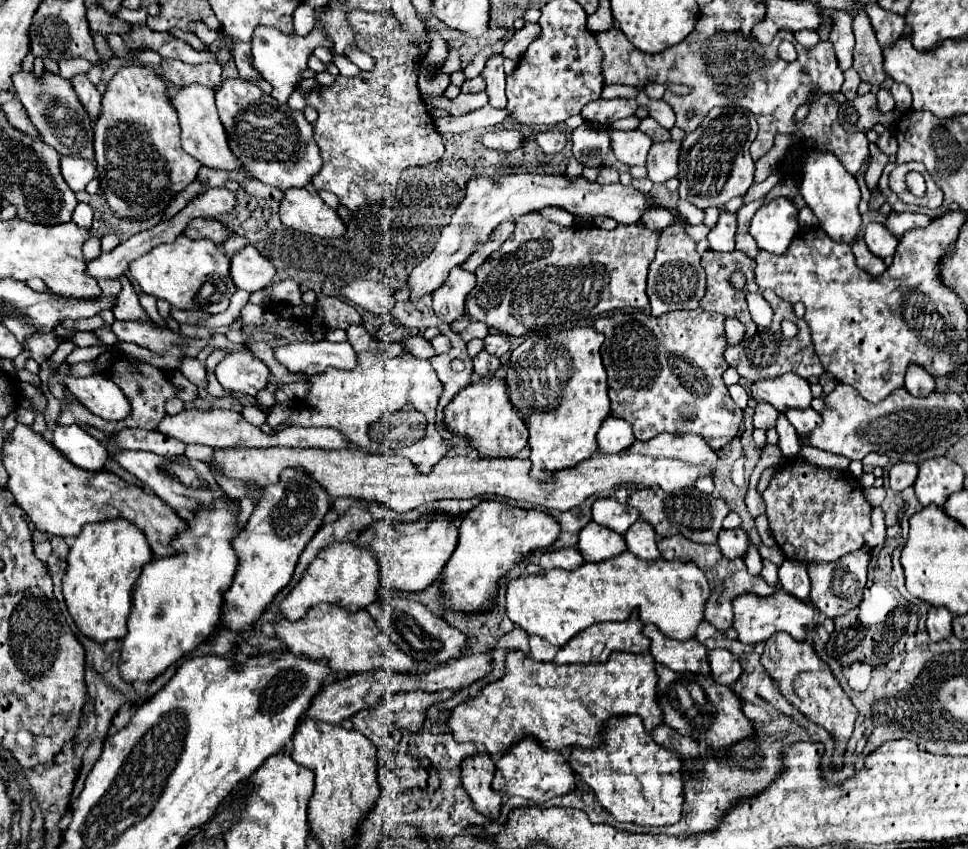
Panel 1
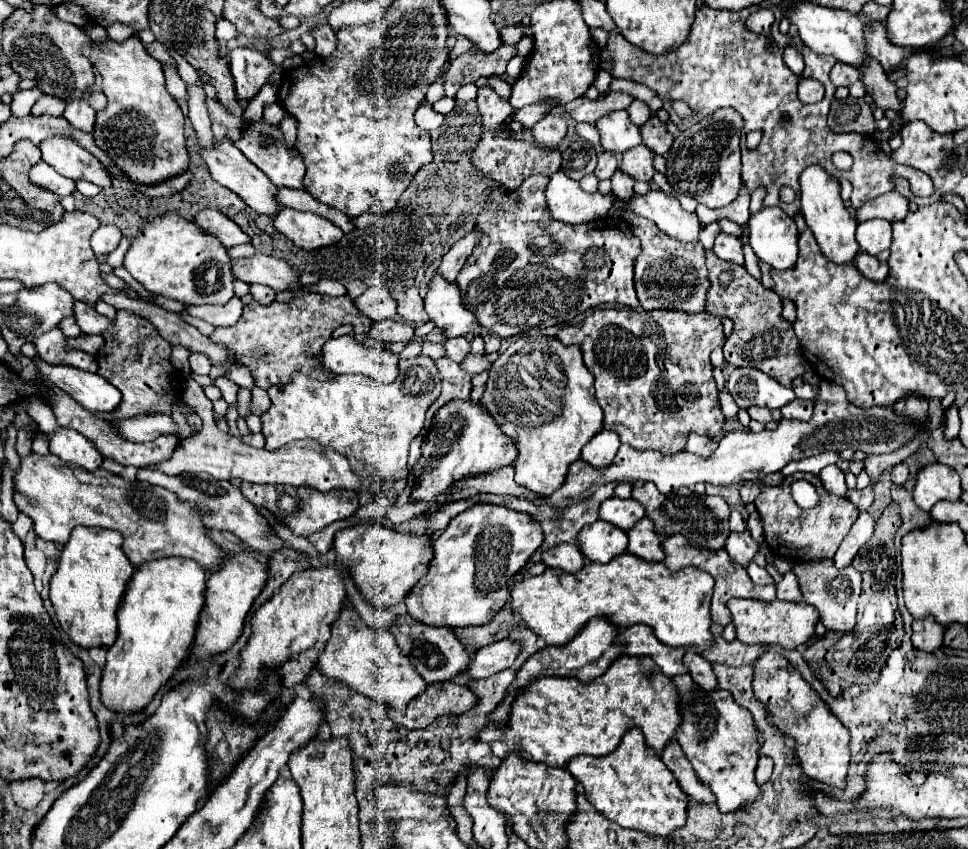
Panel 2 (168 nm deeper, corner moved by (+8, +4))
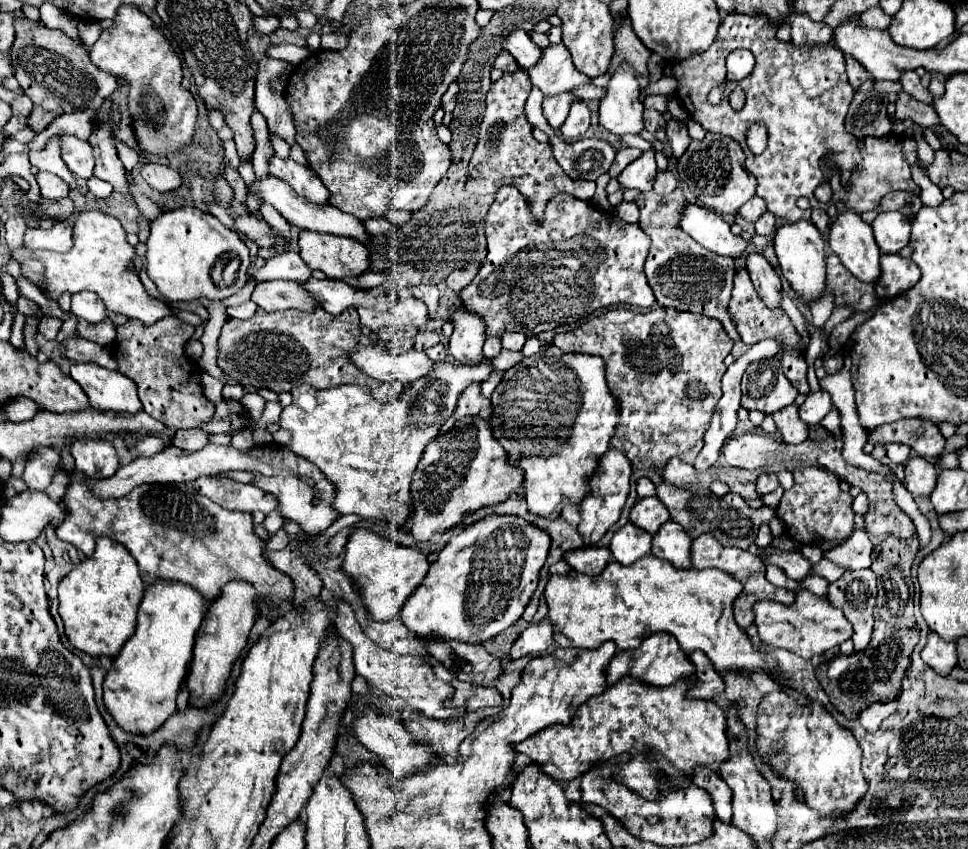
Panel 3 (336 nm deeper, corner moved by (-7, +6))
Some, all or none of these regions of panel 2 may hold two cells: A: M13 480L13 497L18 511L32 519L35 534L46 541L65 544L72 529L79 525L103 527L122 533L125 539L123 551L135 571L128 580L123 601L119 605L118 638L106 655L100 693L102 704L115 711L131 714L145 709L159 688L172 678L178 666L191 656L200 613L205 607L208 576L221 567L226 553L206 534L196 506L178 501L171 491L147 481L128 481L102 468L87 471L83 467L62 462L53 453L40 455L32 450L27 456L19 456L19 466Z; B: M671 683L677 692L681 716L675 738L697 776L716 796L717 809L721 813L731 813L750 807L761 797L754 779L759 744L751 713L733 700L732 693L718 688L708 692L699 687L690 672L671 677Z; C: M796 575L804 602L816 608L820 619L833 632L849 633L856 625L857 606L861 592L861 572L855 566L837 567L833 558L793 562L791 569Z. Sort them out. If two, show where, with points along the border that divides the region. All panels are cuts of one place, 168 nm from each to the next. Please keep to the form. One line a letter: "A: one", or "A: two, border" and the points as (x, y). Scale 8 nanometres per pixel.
A: two, border (134, 567), (155, 558), (181, 556), (192, 558), (210, 572)
B: one
C: one

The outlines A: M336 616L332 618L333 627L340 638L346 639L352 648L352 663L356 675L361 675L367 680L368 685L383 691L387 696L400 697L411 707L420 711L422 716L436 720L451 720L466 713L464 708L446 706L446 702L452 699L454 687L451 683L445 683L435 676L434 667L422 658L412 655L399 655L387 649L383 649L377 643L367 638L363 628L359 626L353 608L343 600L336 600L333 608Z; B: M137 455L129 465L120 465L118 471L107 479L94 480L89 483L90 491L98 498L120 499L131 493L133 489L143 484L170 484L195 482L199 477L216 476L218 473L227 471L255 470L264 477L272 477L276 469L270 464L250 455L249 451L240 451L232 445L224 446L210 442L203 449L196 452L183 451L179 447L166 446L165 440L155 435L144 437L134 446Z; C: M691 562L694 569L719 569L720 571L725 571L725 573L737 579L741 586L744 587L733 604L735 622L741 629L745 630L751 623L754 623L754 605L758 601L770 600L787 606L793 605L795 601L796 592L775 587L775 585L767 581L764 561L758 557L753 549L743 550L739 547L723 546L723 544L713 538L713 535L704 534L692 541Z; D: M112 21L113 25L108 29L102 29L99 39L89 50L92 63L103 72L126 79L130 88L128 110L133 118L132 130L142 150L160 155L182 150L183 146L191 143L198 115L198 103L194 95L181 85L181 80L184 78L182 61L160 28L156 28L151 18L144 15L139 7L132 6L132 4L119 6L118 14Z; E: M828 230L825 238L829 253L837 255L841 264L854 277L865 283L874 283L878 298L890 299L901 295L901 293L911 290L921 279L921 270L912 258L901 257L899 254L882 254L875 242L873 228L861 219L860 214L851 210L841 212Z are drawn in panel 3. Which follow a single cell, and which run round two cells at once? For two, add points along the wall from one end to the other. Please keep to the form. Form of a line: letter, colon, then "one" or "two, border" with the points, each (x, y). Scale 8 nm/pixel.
A: one
B: two, border (165, 445), (158, 453), (137, 456)
C: one
D: one
E: two, border (881, 253), (879, 258), (880, 275), (875, 284)

